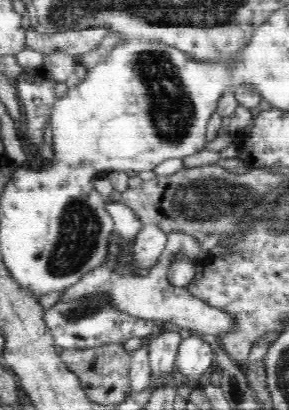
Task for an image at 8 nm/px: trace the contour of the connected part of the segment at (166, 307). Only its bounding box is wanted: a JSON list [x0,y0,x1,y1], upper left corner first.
[63,229,230,336]

